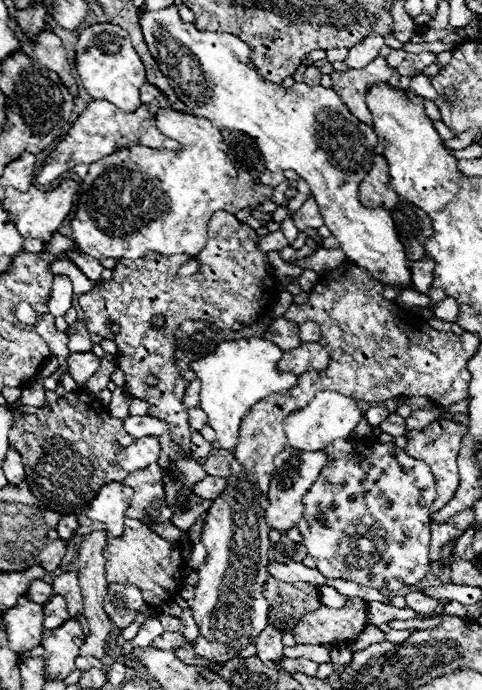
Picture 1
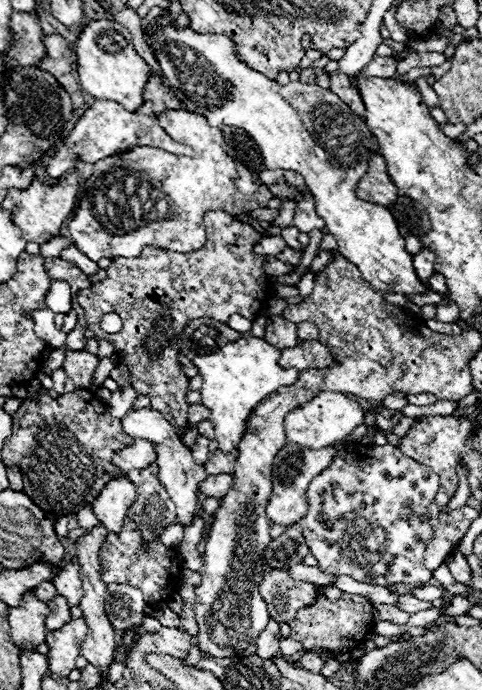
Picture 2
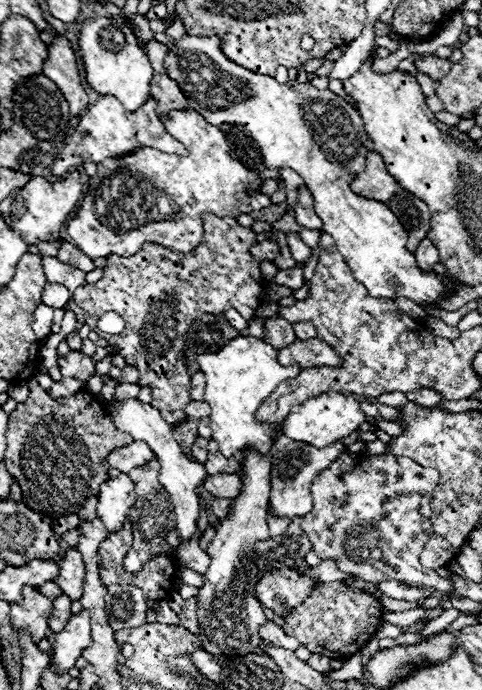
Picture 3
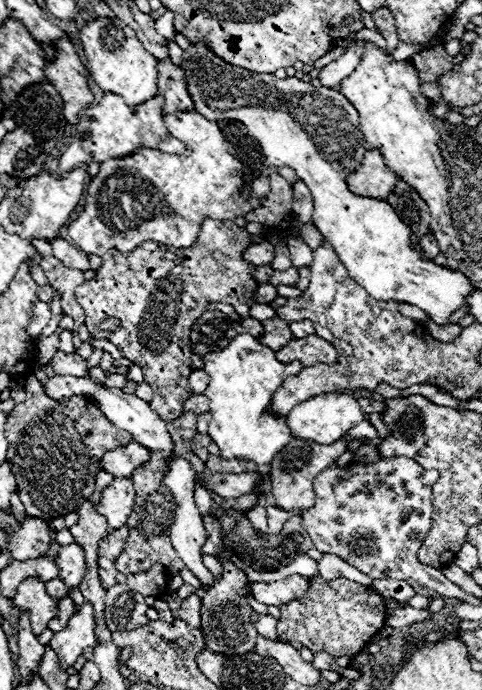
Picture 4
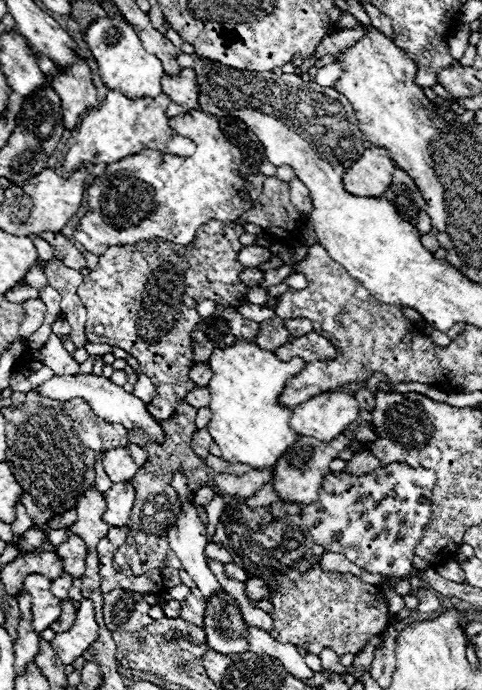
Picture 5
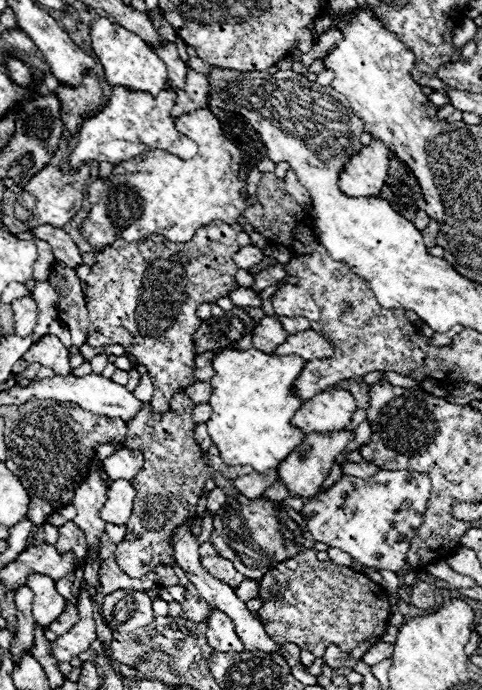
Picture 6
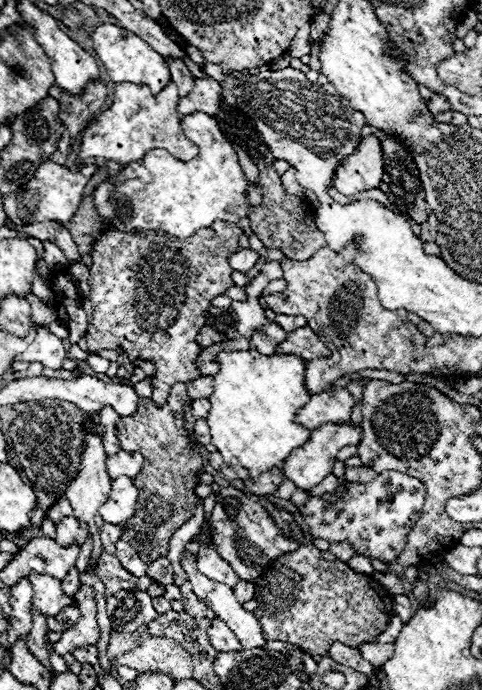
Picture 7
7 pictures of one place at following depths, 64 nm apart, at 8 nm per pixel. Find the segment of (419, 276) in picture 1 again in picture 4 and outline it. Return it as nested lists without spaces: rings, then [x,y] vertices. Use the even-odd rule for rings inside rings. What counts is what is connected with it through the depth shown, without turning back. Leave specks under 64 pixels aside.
[[[426,234],[424,238],[420,238],[420,246],[422,246],[422,250],[424,250],[424,254],[426,254],[428,258],[436,258],[436,256],[440,254],[438,242],[436,242],[436,238],[434,238],[432,234]]]

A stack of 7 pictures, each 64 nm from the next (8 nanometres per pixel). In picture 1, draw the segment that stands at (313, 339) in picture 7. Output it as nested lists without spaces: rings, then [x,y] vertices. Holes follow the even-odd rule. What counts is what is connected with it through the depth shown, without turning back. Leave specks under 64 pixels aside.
[[[302,342],[294,350],[286,350],[278,362],[280,372],[302,374],[308,370],[324,370],[330,362],[330,354],[318,342]]]

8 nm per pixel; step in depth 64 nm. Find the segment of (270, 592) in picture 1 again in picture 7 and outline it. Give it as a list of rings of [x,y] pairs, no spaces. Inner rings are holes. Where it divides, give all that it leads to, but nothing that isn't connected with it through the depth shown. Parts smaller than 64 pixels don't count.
[[[240,580],[240,582],[232,588],[232,592],[234,592],[236,600],[238,600],[240,604],[244,604],[244,602],[248,602],[248,600],[254,596],[254,584]]]

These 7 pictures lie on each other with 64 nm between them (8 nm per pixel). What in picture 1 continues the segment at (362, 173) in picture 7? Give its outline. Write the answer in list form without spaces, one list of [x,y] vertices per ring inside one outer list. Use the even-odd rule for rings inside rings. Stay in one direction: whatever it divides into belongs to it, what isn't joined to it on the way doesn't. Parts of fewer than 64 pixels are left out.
[[[374,156],[372,170],[362,180],[358,198],[366,206],[380,206],[386,210],[392,210],[392,206],[396,206],[398,194],[394,192],[394,188],[388,182],[388,164],[382,156]]]

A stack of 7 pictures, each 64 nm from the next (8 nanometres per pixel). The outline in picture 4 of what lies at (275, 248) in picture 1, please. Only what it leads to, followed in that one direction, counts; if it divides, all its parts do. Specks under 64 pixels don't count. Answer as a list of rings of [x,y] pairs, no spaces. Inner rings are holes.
[[[260,242],[260,244],[252,244],[244,250],[244,260],[252,266],[266,266],[272,262],[274,258],[274,246],[268,242]]]

